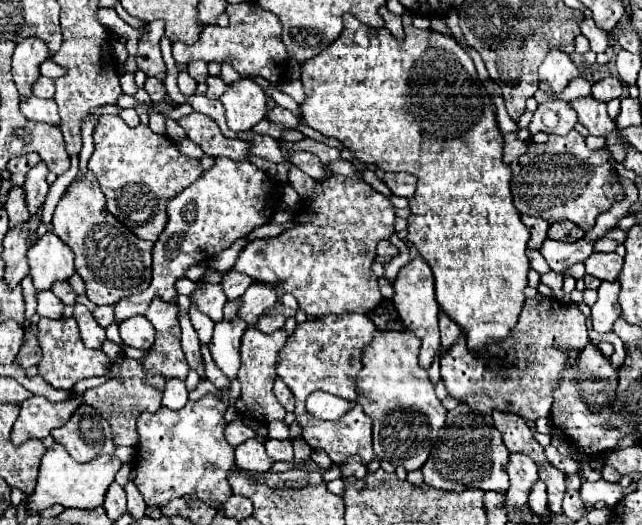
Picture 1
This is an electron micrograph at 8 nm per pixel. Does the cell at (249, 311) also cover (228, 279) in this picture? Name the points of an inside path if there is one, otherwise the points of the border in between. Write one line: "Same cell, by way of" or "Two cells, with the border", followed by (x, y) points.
Two cells, with the border (239, 299), (253, 284), (256, 284), (256, 281)

